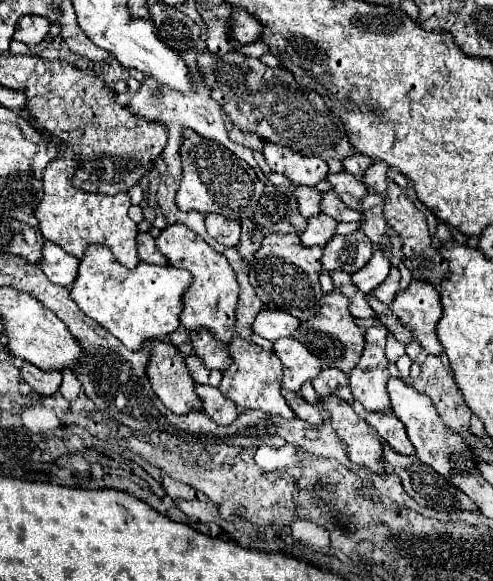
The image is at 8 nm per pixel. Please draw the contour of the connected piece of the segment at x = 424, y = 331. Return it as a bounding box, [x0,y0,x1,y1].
[390,281,442,355]

